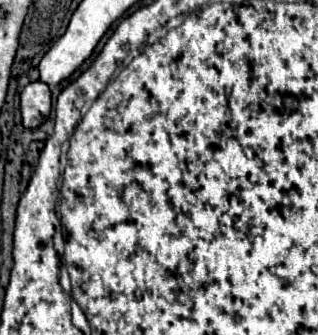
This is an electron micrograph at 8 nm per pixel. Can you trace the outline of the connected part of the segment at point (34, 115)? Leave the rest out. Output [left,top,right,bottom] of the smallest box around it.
[20,81,52,129]

